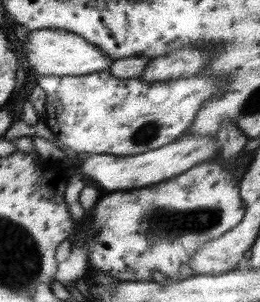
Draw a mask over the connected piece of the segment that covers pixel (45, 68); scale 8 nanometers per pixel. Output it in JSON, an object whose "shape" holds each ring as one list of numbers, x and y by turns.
{"shape":[[43,28,29,31,23,44,29,70,38,75,82,76,100,70,108,70,112,59,84,37,64,29]]}

